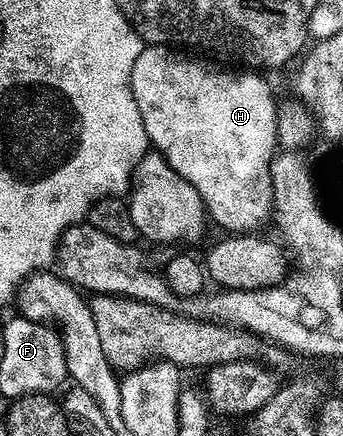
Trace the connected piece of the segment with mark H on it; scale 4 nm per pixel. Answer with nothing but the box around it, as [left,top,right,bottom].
[131,44,278,234]

